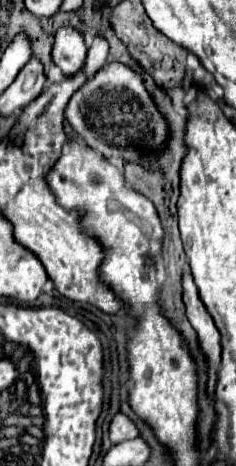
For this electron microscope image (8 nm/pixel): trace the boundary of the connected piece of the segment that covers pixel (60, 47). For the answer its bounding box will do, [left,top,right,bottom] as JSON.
[51,27,87,77]

